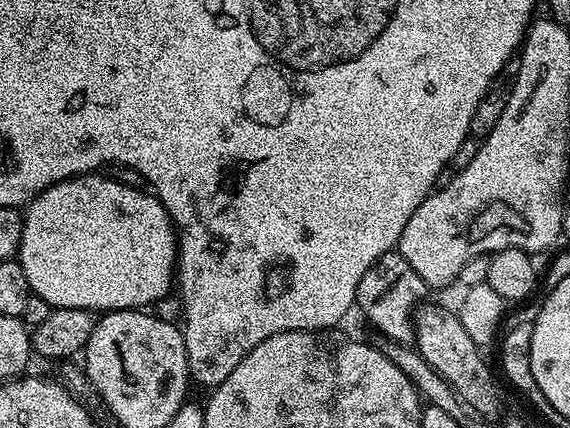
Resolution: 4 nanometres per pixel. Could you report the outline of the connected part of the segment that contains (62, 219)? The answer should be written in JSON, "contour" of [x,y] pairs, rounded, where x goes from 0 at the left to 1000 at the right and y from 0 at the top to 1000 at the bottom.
{"contour":[[[174,402],[149,404],[104,423],[88,435],[81,446],[74,446],[56,470],[51,470],[40,491],[42,528],[39,530],[39,568],[32,607],[39,633],[46,633],[51,678],[61,692],[81,699],[93,722],[158,722],[163,727],[195,727],[198,722],[244,722],[267,717],[272,703],[281,703],[295,682],[305,675],[305,640],[312,629],[312,565],[309,561],[309,537],[304,528],[298,502],[291,484],[281,472],[281,463],[265,446],[237,442],[235,437],[216,432],[195,409],[184,414]]]}

